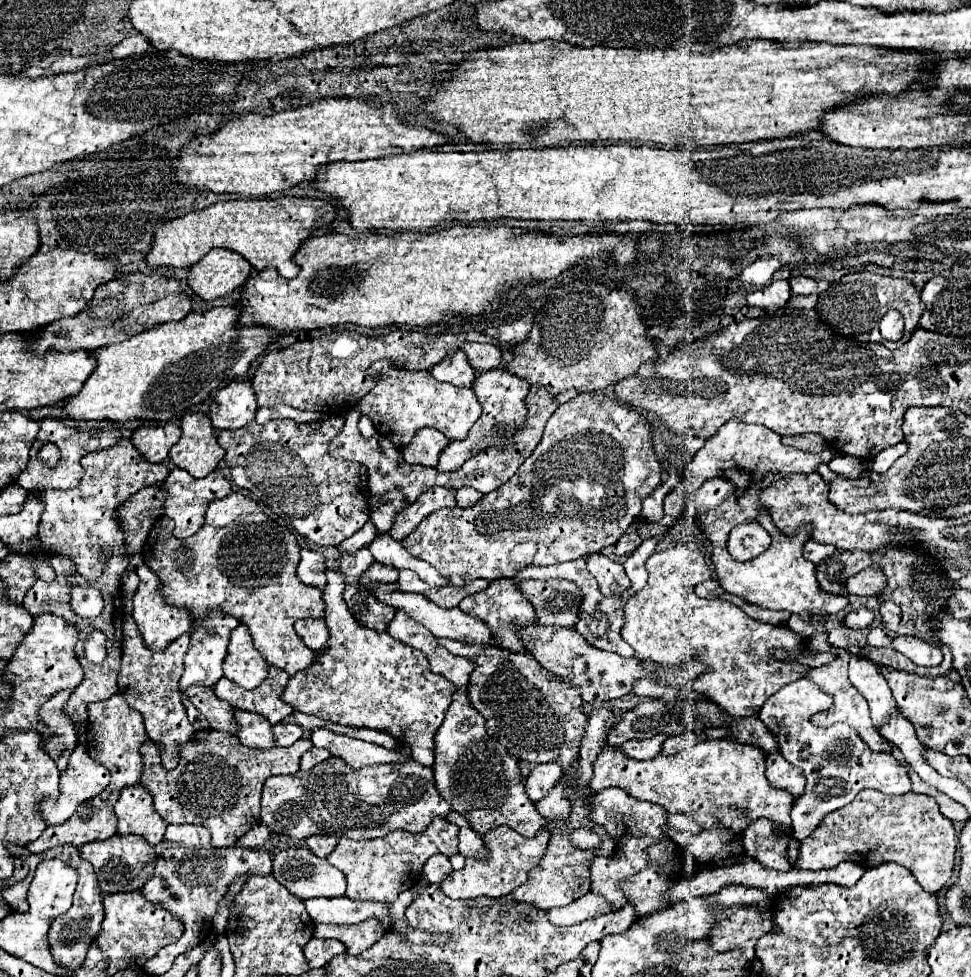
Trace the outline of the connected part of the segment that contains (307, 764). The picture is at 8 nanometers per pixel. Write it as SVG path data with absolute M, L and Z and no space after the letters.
M312 747L312 749L308 749L308 753L302 757L300 769L302 769L302 771L308 771L308 769L312 769L314 765L318 765L318 763L322 763L322 761L326 761L326 759L330 759L330 757L332 757L332 755L330 755L326 749Z

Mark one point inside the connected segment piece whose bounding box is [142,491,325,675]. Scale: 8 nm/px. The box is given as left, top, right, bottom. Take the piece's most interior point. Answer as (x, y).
(240, 562)

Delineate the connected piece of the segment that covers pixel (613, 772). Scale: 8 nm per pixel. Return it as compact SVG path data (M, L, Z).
M698 741L692 749L676 755L656 755L648 761L626 757L620 747L606 747L594 761L594 777L590 779L592 793L600 789L620 787L628 795L662 805L672 813L686 813L694 821L708 819L706 829L724 825L740 835L754 817L768 817L778 827L790 829L792 795L782 789L772 789L766 775L766 755L754 745L736 741Z

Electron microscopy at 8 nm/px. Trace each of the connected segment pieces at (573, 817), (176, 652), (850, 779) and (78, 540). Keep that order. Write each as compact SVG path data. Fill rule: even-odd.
M586 793L586 797L574 797L574 813L570 813L568 821L564 821L564 823L550 821L550 825L546 825L546 829L550 829L550 845L546 847L546 853L544 853L542 861L532 869L528 881L524 885L520 885L518 889L514 889L512 897L516 901L534 903L538 909L550 911L552 907L568 905L568 903L576 901L578 897L586 895L586 891L590 891L590 857L596 857L596 855L610 857L613 855L615 848L615 843L606 829L600 827L598 823L590 821L590 809L592 809L590 799L592 799L592 793ZM578 827L592 827L601 838L600 849L580 851L580 849L572 847L570 845L570 833Z
M132 619L124 621L122 631L124 631L122 669L118 675L120 693L128 701L128 705L144 717L148 739L158 743L162 749L162 765L166 765L166 769L174 769L178 765L178 747L194 735L194 727L186 717L186 709L178 689L178 681L184 671L184 655L188 651L190 635L186 633L178 637L172 645L168 645L164 651L154 653L144 647L144 641Z
M798 679L774 693L758 713L760 721L778 737L784 759L800 767L808 781L804 797L796 801L792 809L792 829L798 841L806 839L820 825L822 817L848 805L864 789L876 789L888 795L904 795L912 791L912 783L902 761L898 761L892 753L870 751L854 727L838 723L828 729L820 729L810 723L814 713L826 711L830 705L832 701L828 693L818 689L812 681Z
M120 439L118 445L110 449L88 453L86 457L82 457L80 465L84 467L84 475L78 487L66 491L34 491L44 501L44 513L40 519L40 541L44 551L58 551L58 555L74 559L80 575L90 583L102 575L102 555L124 555L128 559L126 571L134 571L138 565L142 565L142 561L140 555L130 555L126 551L126 537L116 511L142 487L164 483L170 471L162 463L146 461L130 439Z

